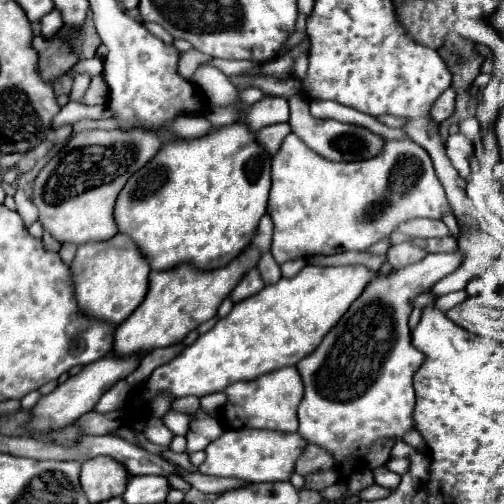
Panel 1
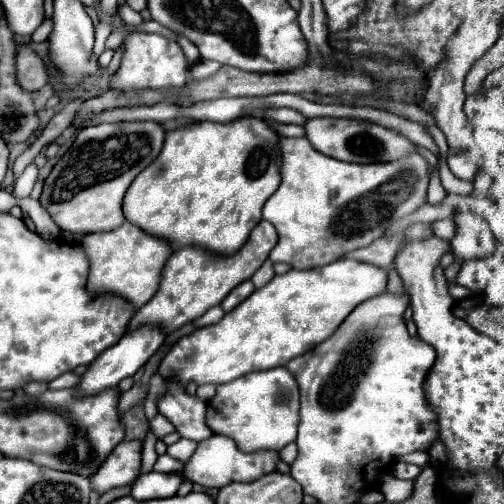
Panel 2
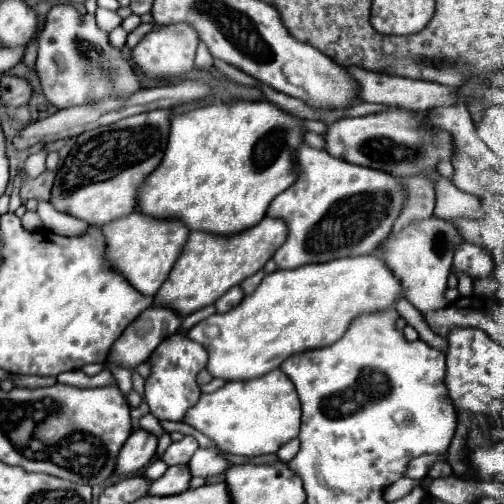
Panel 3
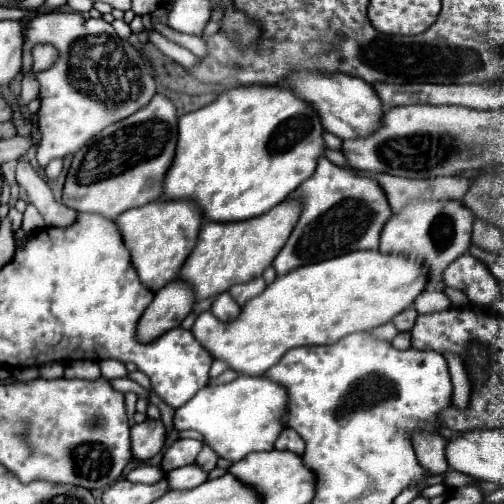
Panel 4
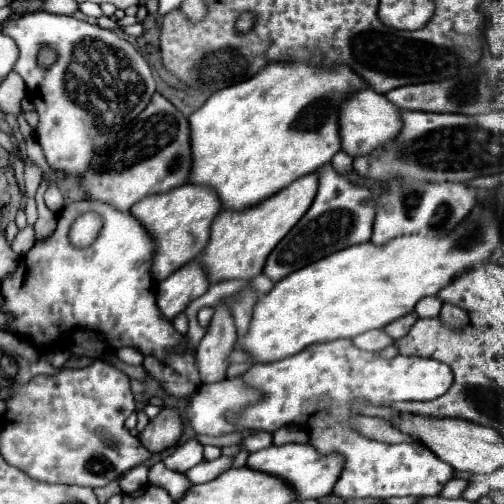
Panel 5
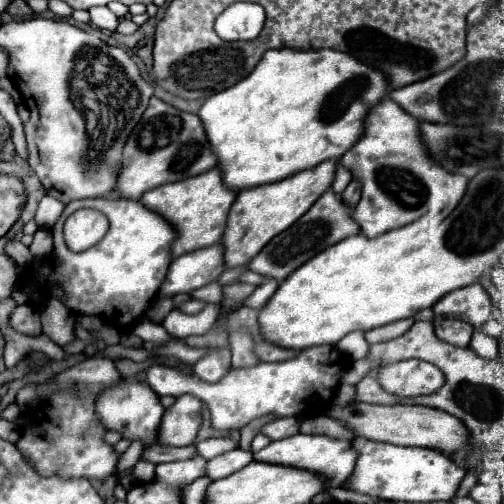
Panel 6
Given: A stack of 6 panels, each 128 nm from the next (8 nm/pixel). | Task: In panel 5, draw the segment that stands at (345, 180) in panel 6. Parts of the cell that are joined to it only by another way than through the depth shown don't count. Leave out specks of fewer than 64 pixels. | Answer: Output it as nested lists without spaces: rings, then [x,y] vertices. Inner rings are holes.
[[[340,150],[334,155],[331,163],[338,173],[346,175],[352,170],[353,158],[343,150]]]

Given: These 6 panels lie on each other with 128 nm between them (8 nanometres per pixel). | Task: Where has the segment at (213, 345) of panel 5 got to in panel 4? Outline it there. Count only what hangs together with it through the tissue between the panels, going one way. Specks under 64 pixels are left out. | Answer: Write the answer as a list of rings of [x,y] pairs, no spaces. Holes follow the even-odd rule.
[[[228,292],[220,294],[214,304],[212,304],[212,314],[220,320],[220,322],[230,322],[236,320],[236,316],[240,314],[240,308],[234,304],[232,296],[228,296]]]

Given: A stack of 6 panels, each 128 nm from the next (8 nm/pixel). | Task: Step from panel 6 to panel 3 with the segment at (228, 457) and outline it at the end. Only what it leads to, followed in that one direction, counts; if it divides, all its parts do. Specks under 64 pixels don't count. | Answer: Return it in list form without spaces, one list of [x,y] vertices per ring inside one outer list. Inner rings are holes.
[[[170,466],[162,478],[150,484],[150,494],[156,496],[170,496],[170,494],[180,494],[190,488],[190,468],[188,466]]]

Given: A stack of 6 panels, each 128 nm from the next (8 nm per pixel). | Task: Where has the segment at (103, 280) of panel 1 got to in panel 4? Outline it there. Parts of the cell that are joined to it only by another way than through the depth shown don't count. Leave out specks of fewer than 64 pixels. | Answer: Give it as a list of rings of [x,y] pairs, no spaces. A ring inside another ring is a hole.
[[[154,200],[146,206],[126,210],[116,218],[126,246],[130,248],[134,268],[144,286],[152,292],[160,290],[164,284],[172,282],[198,240],[204,216],[192,200]]]

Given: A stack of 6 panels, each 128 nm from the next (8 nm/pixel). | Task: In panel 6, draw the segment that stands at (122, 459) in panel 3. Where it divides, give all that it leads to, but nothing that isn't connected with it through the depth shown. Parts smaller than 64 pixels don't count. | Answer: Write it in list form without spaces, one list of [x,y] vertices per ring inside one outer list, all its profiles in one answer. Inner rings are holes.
[[[184,394],[164,412],[158,442],[166,446],[188,446],[196,440],[202,426],[202,402],[192,394]]]

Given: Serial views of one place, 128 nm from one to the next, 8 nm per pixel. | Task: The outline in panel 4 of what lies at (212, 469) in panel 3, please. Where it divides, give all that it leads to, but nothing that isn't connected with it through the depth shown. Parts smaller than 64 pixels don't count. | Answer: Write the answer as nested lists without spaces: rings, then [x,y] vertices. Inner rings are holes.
[[[204,444],[204,448],[202,448],[202,452],[198,454],[198,458],[196,458],[196,464],[200,466],[200,468],[208,468],[208,472],[216,466],[216,452],[212,450],[212,448],[208,448],[208,444]]]

